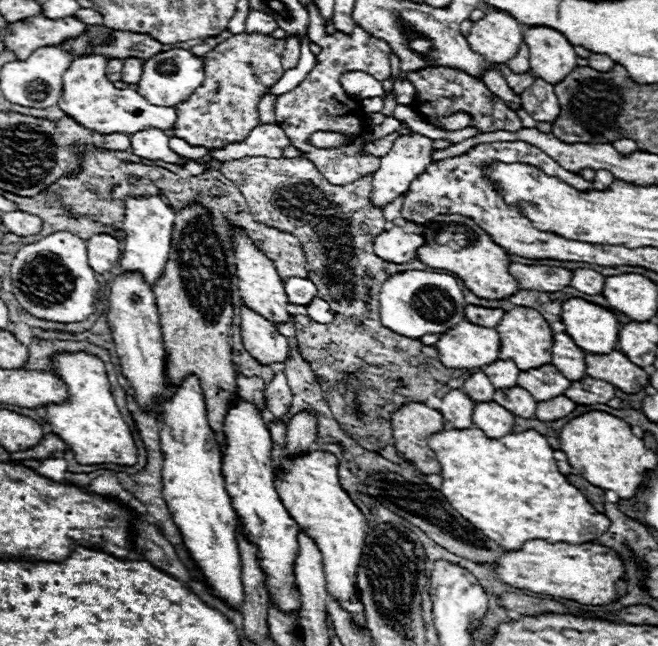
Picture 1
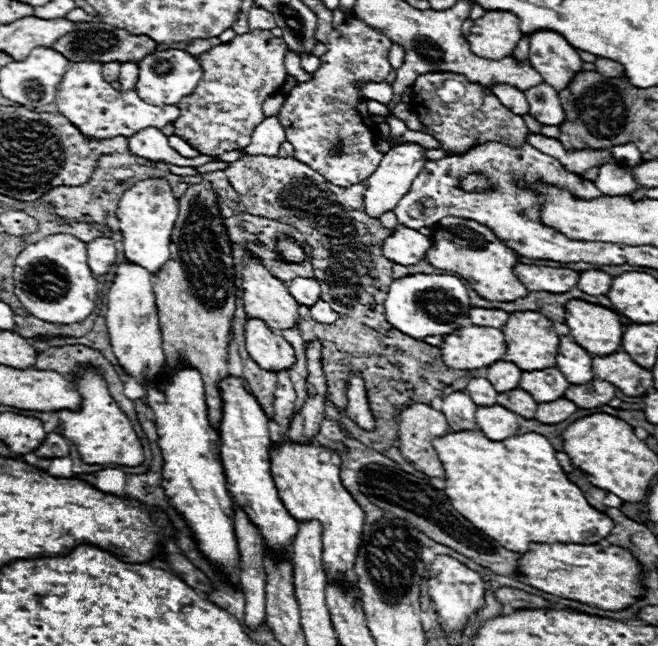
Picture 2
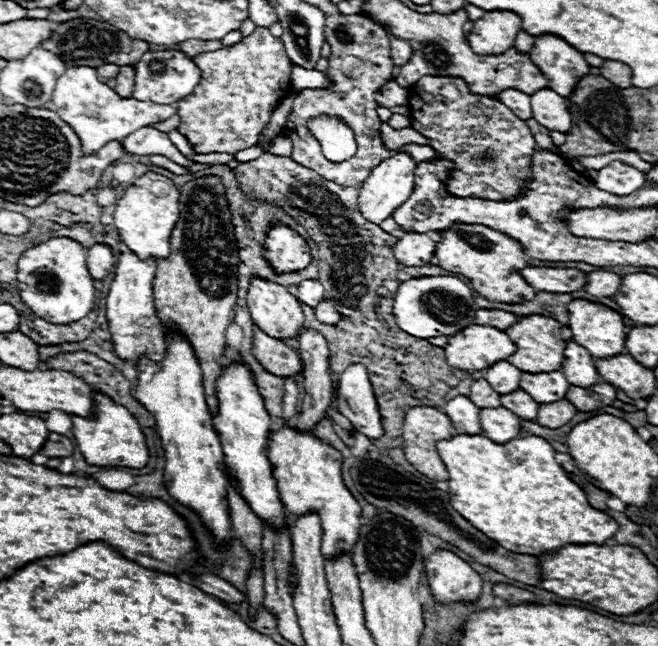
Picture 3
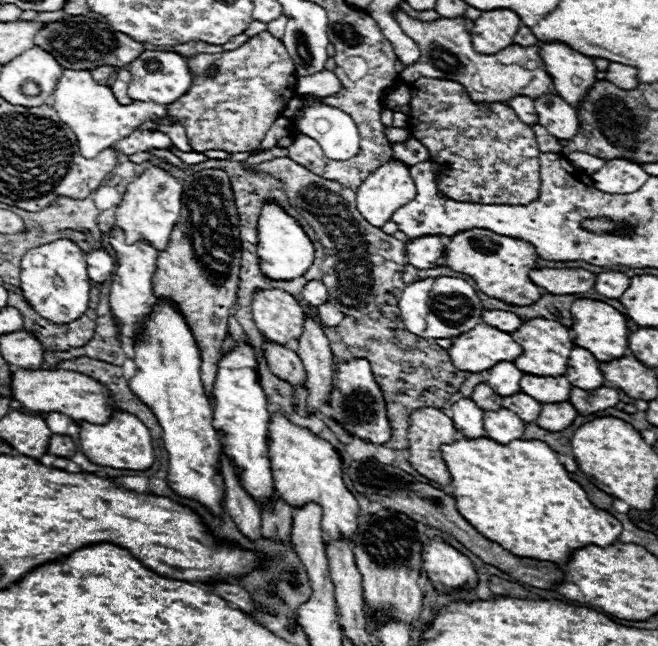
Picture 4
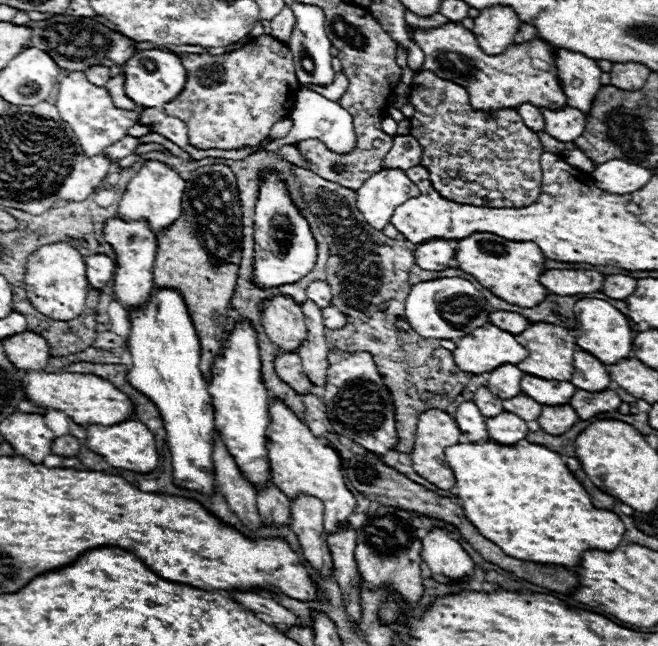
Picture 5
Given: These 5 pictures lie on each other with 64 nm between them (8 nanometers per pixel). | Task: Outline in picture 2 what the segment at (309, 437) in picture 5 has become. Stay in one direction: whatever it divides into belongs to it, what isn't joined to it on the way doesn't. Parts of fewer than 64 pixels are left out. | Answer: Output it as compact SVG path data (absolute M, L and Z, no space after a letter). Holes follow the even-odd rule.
M278 440L272 444L270 458L276 490L288 514L296 520L316 518L322 522L322 560L328 578L348 574L354 568L354 560L358 556L364 512L340 482L338 452L326 446L314 446L314 442L296 444L292 440Z

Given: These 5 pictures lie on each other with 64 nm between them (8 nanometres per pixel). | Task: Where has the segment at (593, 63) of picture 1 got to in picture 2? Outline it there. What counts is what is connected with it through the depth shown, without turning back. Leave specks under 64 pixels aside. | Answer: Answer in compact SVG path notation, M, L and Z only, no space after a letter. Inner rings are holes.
M598 58L596 60L596 70L606 76L606 78L626 78L626 72L622 68L622 64L608 60L608 58Z

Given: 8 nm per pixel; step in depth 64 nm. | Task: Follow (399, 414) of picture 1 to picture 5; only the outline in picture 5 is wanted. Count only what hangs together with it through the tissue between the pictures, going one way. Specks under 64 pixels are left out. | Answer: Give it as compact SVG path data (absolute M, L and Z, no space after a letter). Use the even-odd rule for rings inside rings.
M426 410L424 414L420 414L420 420L418 420L418 428L416 428L416 444L414 444L414 450L412 450L412 466L414 470L426 478L430 484L434 484L436 488L440 490L450 490L454 488L456 480L454 480L454 472L450 472L450 466L446 464L446 456L444 456L444 450L448 446L454 446L460 442L462 432L458 430L456 426L456 420L442 412L442 410Z

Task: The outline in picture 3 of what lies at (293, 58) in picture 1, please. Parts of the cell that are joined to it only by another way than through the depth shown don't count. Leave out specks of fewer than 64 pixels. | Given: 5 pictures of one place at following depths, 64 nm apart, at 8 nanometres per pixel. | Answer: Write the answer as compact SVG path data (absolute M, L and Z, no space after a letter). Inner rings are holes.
M292 68L292 86L294 90L306 90L306 88L320 88L324 84L324 88L330 88L330 80L324 72L316 72L316 70L304 70L304 68Z

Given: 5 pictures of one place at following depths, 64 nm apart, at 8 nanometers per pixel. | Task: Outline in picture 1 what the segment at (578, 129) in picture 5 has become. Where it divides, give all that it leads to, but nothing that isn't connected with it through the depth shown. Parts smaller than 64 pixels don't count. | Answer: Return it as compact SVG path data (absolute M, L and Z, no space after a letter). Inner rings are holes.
M540 78L526 88L526 92L522 92L522 104L536 122L554 122L560 116L560 104L554 94L554 86Z

